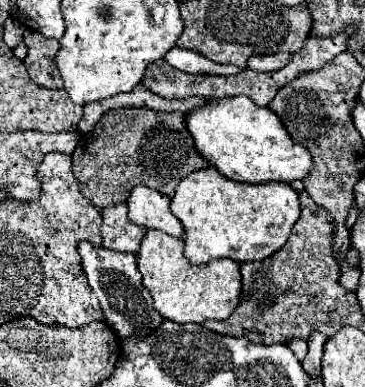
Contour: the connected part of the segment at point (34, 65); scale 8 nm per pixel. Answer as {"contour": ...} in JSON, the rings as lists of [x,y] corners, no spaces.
{"contour":[[[25,30],[23,44],[29,50],[23,62],[31,80],[41,84],[43,88],[63,88],[63,78],[55,66],[55,56],[61,48],[59,40],[49,40],[43,34]]]}

